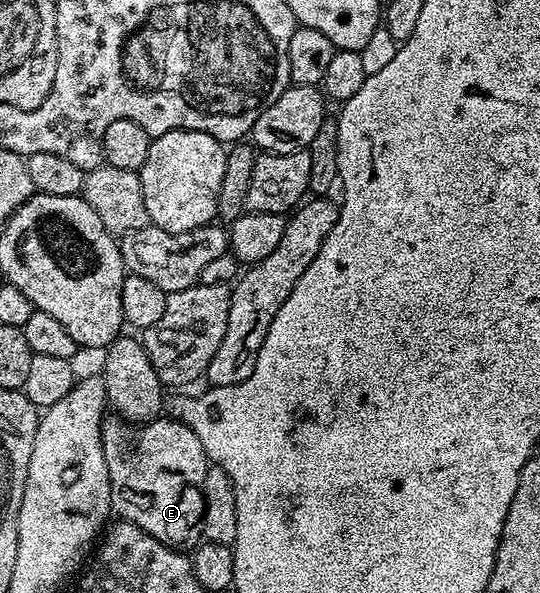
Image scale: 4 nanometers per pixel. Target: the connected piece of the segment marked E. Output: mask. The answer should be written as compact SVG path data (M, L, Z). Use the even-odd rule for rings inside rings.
M112 417L103 424L103 456L109 469L114 514L145 529L167 547L194 552L201 542L203 482L209 466L197 433L174 417L154 419L138 429L129 429L124 420Z

